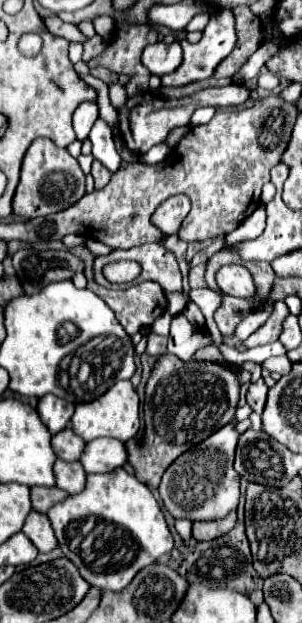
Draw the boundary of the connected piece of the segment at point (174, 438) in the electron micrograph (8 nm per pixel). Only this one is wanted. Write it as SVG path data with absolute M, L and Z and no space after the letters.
M175 355L159 357L145 387L145 441L141 445L137 439L127 443L129 463L135 467L135 477L153 489L159 487L165 469L179 455L205 441L235 417L239 387L243 381L249 381L247 373L237 375L217 363L183 363Z

